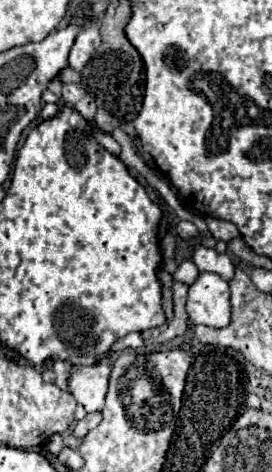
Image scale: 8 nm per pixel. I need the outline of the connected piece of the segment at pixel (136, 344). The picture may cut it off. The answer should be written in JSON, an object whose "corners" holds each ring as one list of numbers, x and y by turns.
{"corners":[[128,334,128,336,122,338,112,350,124,352,124,350,138,350,138,348,142,348,142,346,144,346,144,338,142,338,140,334]]}

